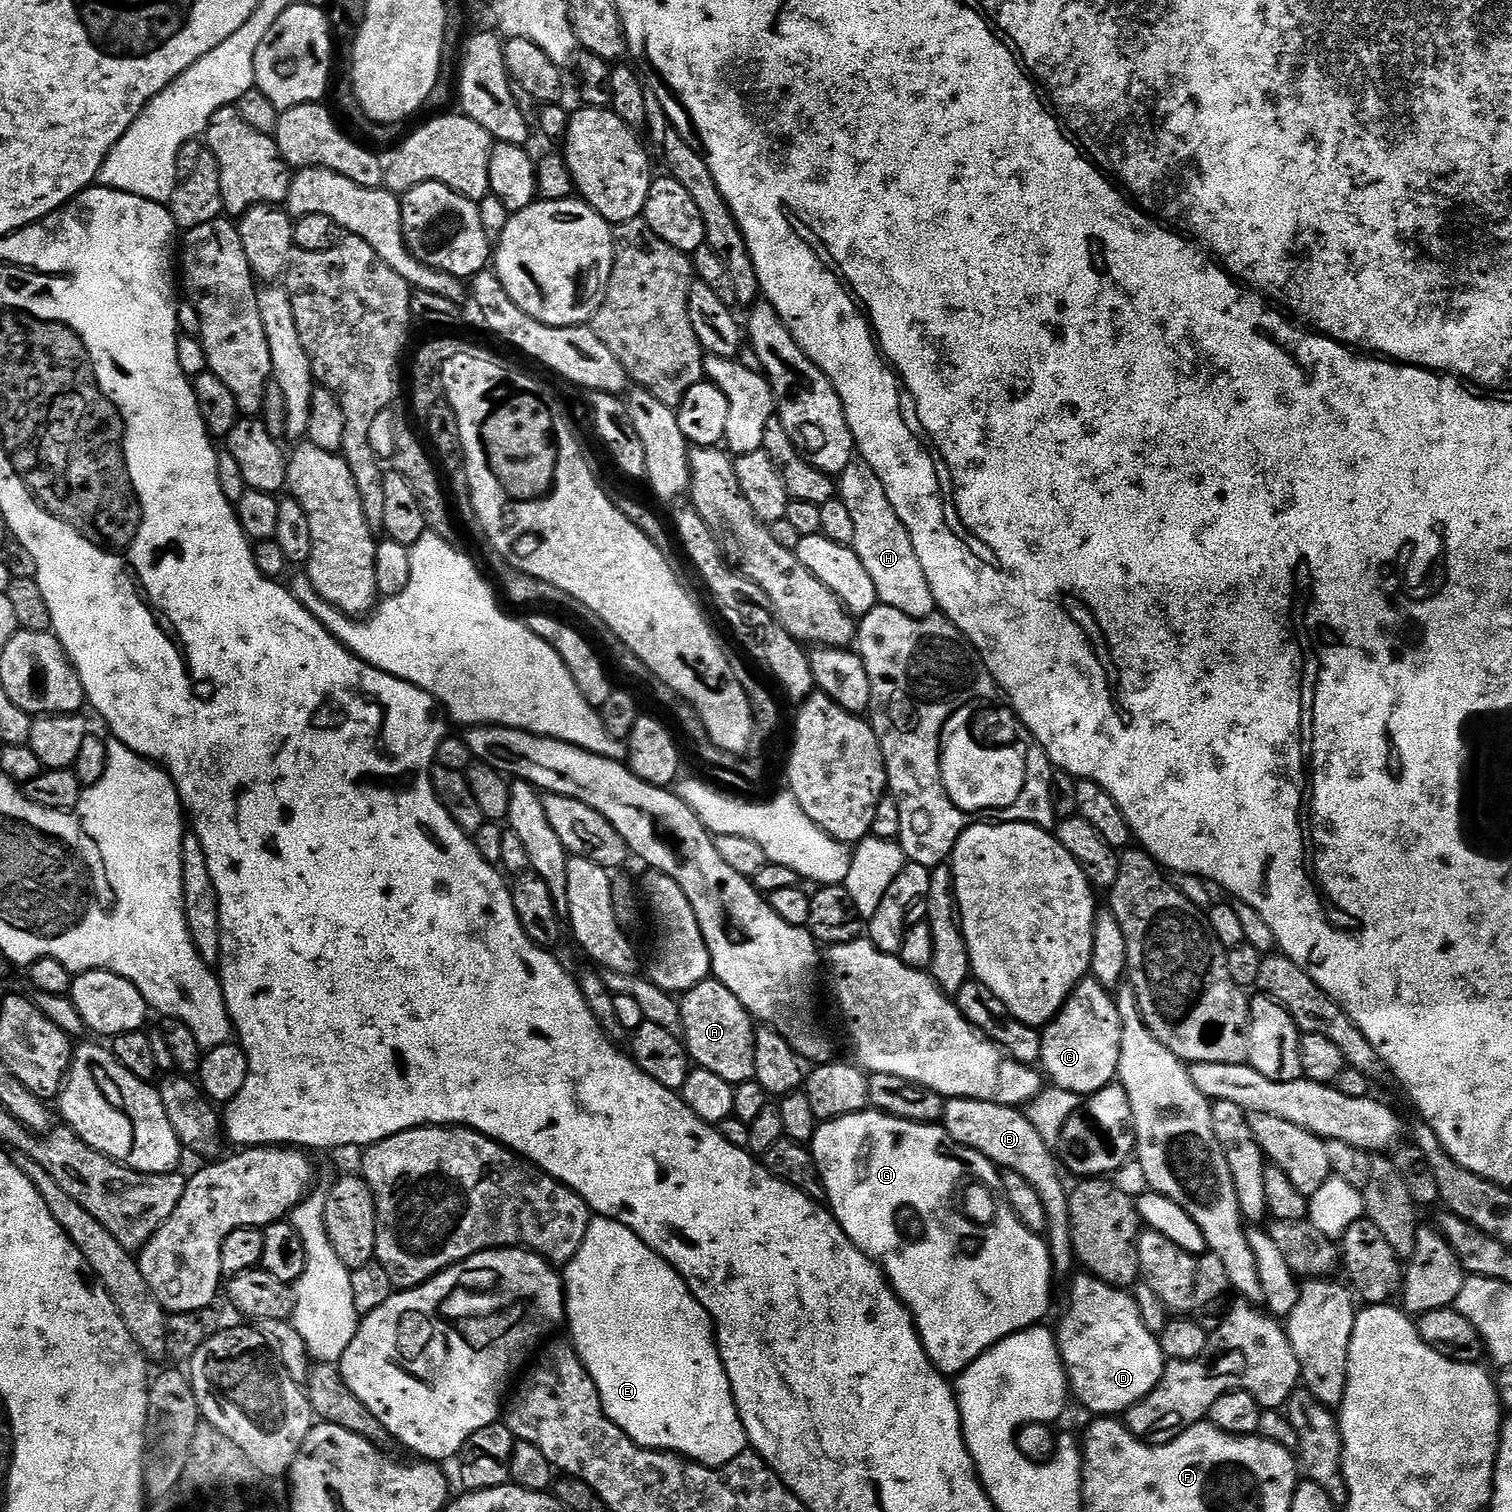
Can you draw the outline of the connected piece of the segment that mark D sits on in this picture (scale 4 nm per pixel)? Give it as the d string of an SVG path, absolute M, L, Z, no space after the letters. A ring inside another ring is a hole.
M1078 1276L1071 1281L1073 1284L1068 1292L1068 1309L1060 1320L1060 1332L1058 1328L1055 1333L1060 1356L1064 1359L1064 1370L1068 1373L1070 1392L1090 1411L1096 1412L1092 1414L1123 1414L1130 1406L1146 1398L1146 1394L1150 1394L1154 1386L1158 1386L1164 1373L1166 1357L1160 1349L1157 1333L1146 1330L1146 1322L1142 1322L1138 1314L1135 1295L1102 1282L1097 1276Z

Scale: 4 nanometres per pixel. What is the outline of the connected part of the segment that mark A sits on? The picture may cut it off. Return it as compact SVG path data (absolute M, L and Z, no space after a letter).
M709 978L679 997L684 1047L688 1049L691 1063L698 1068L726 1078L738 1085L754 1077L754 1038L756 1028L748 1011L730 994L722 981Z

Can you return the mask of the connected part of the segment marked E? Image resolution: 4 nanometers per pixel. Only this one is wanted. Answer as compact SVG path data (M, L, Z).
M607 1218L593 1219L592 1225L586 1230L586 1238L574 1254L562 1272L564 1282L564 1311L566 1313L566 1328L572 1331L571 1343L576 1346L576 1353L580 1355L580 1361L586 1366L590 1378L598 1386L600 1401L604 1407L604 1413L634 1441L639 1448L656 1448L659 1452L674 1452L685 1460L694 1460L697 1464L705 1464L707 1468L721 1468L726 1462L738 1458L749 1447L748 1435L742 1426L742 1418L736 1409L732 1387L728 1381L728 1375L724 1369L724 1363L720 1361L720 1351L716 1345L716 1333L712 1326L712 1319L708 1311L701 1306L698 1298L694 1298L692 1291L686 1286L686 1282L634 1230L619 1224L617 1220Z

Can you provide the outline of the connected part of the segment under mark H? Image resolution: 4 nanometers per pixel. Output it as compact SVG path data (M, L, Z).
M853 459L852 463L846 466L846 470L838 477L838 498L846 502L854 521L854 542L851 547L855 548L858 558L862 558L862 566L870 574L874 581L877 601L883 607L893 608L910 618L926 618L937 611L936 599L930 590L930 582L926 582L926 574L922 570L922 562L918 562L918 554L914 550L914 542L906 530L906 526L898 518L894 506L890 506L890 498L886 498L886 486L874 474L870 465L862 459Z

